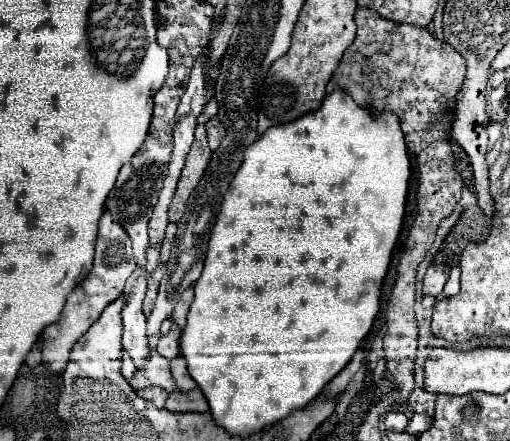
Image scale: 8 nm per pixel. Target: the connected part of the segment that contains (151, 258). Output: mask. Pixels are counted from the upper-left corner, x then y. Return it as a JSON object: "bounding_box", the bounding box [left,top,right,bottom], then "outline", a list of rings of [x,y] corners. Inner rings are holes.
{"bounding_box":[146,247,160,273],"outline":[[[148,247],[148,251],[146,251],[146,271],[148,273],[152,273],[154,269],[156,269],[156,265],[158,265],[158,259],[160,259],[160,247]]]}

